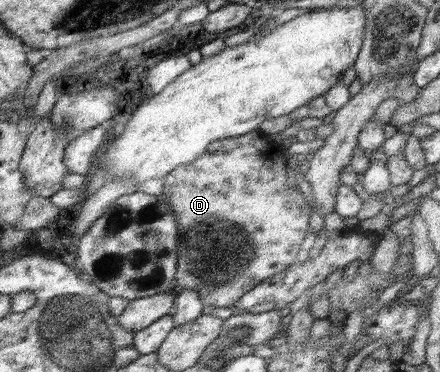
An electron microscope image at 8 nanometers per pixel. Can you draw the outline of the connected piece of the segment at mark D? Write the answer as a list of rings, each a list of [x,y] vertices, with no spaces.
[[[258,128],[240,137],[215,141],[198,160],[164,178],[162,193],[175,210],[180,229],[175,278],[180,290],[197,290],[205,306],[233,308],[262,281],[295,264],[309,230],[311,207],[303,192],[287,185],[281,148]]]

